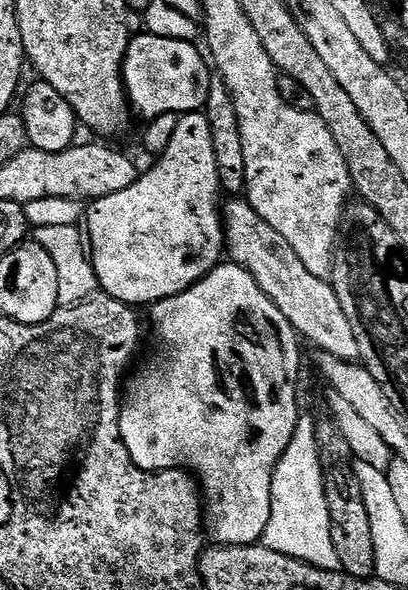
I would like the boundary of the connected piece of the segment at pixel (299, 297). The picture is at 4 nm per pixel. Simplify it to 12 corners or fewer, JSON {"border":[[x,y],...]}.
{"border":[[245,197],[221,207],[224,250],[323,353],[358,358],[333,285]]}

